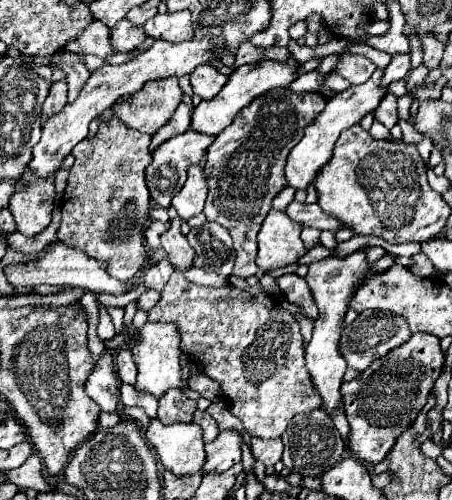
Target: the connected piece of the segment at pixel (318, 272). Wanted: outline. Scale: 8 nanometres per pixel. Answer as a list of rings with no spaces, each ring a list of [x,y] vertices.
[[[368,246],[358,248],[356,252],[352,252],[344,258],[328,256],[324,260],[318,260],[308,266],[308,274],[306,274],[306,282],[312,290],[314,302],[318,306],[318,318],[314,322],[314,334],[308,344],[308,354],[304,358],[306,358],[306,368],[312,376],[312,384],[318,390],[318,394],[322,396],[322,410],[330,416],[338,406],[344,404],[342,394],[340,394],[340,384],[342,384],[344,372],[346,372],[346,360],[338,350],[338,340],[340,340],[340,332],[344,326],[344,314],[348,310],[348,300],[352,298],[354,286],[358,284],[358,280],[362,280],[368,274],[366,250],[368,250]]]

